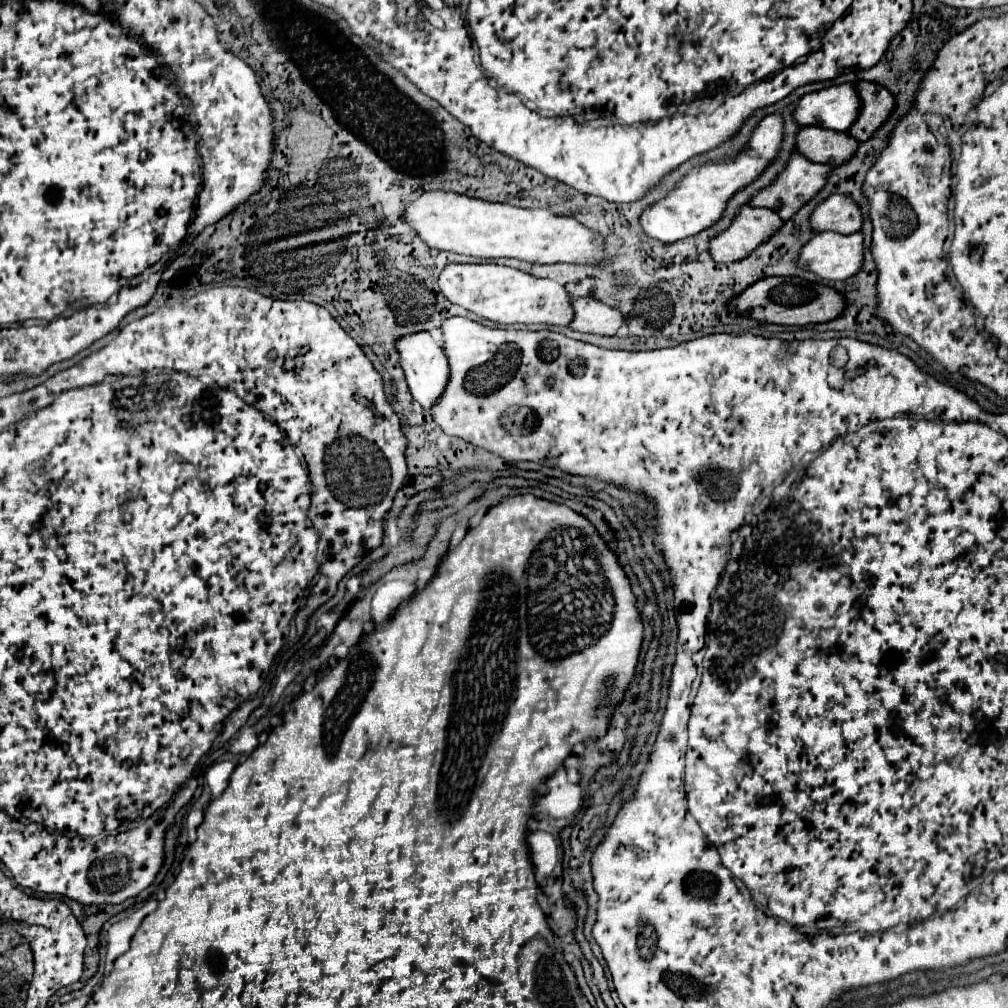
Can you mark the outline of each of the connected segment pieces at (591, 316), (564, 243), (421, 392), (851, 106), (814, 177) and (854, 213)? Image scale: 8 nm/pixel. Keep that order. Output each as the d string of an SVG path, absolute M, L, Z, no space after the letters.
M572 298L572 310L574 318L570 322L572 330L578 332L592 332L592 334L602 334L602 336L614 336L616 330L624 324L624 316L598 302L596 298Z
M428 190L410 200L400 220L418 232L424 244L474 258L518 258L538 264L596 264L604 258L602 246L594 244L594 232L568 216L550 210L528 210L500 202L468 198L446 190Z
M414 332L408 336L400 336L396 340L396 352L400 354L400 366L404 370L408 388L416 402L420 402L426 410L436 402L448 382L448 360L436 340L428 332Z
M840 84L830 86L820 92L804 94L794 112L792 118L800 126L822 126L838 132L846 132L848 126L858 116L860 100L854 90L854 84Z
M792 152L792 154L790 154L790 160L786 162L784 170L776 176L776 180L774 180L770 186L766 186L764 190L756 192L756 194L748 200L748 204L754 206L754 208L756 208L756 206L770 208L770 210L774 210L782 220L788 220L802 204L806 204L806 202L826 184L828 172L830 172L830 166L828 166L828 164L816 164L816 162L806 160L802 154Z
M830 194L814 208L810 216L812 232L832 230L840 234L852 234L858 232L860 226L862 226L860 208L844 194Z

